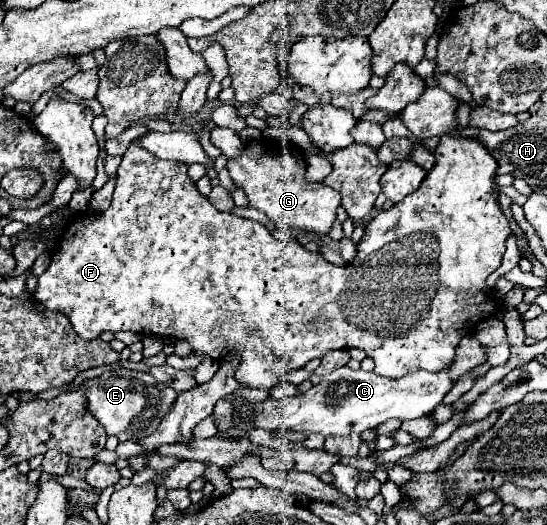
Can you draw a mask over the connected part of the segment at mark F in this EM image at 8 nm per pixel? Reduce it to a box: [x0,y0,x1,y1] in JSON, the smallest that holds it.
[34,135,512,389]

